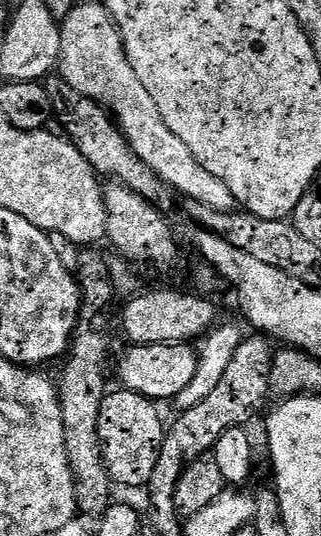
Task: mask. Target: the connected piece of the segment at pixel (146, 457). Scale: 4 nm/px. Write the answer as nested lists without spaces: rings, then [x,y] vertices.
[[[128,390],[110,391],[99,410],[99,442],[110,476],[118,485],[144,489],[155,464],[159,462],[161,444],[167,431],[166,421],[161,421],[161,412],[154,401]]]

